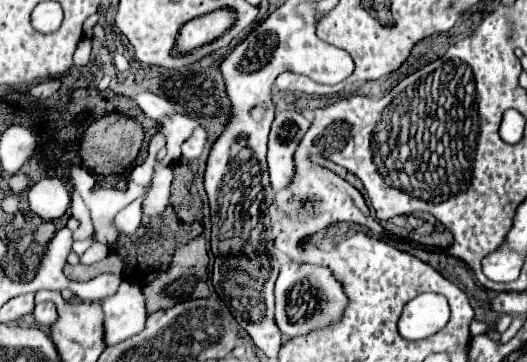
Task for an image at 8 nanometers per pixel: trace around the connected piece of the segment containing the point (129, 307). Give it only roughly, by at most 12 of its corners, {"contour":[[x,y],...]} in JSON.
{"contour":[[124,280],[102,300],[104,340],[118,344],[146,326],[146,298]]}

